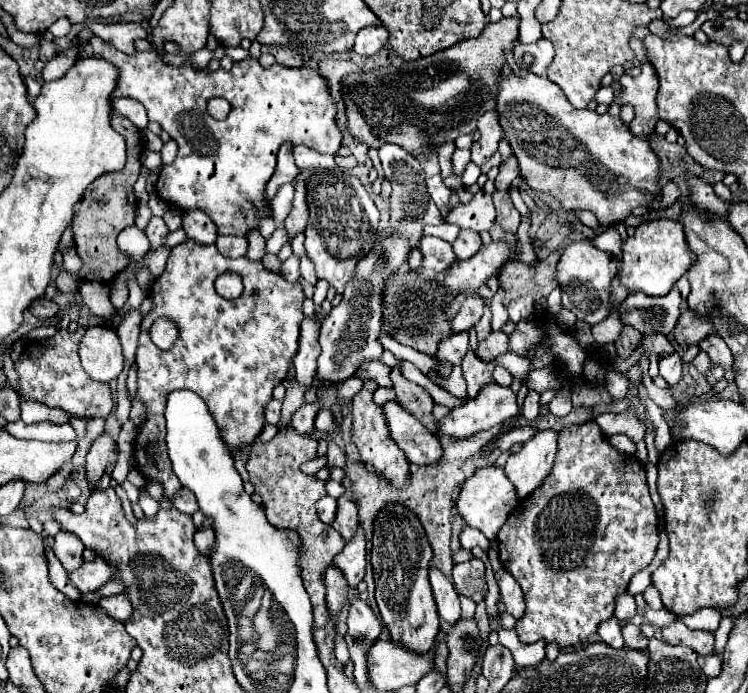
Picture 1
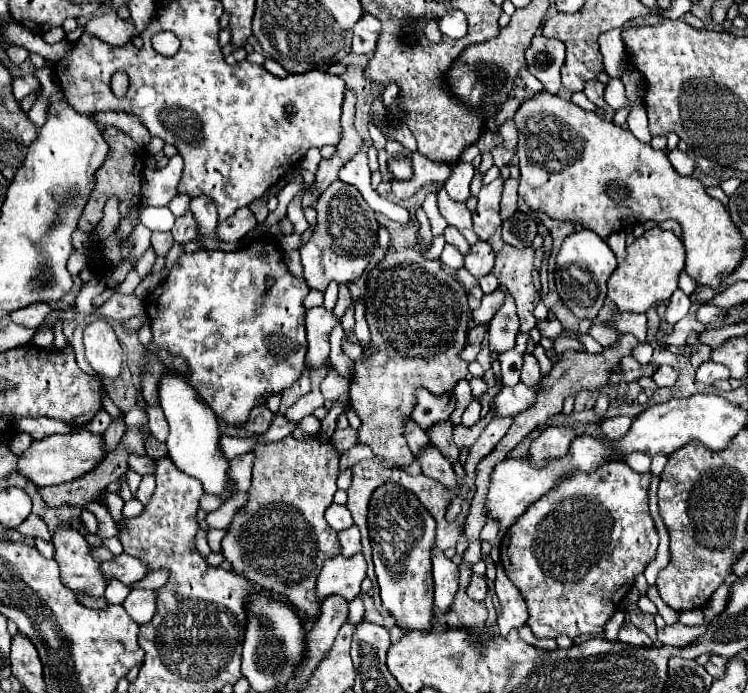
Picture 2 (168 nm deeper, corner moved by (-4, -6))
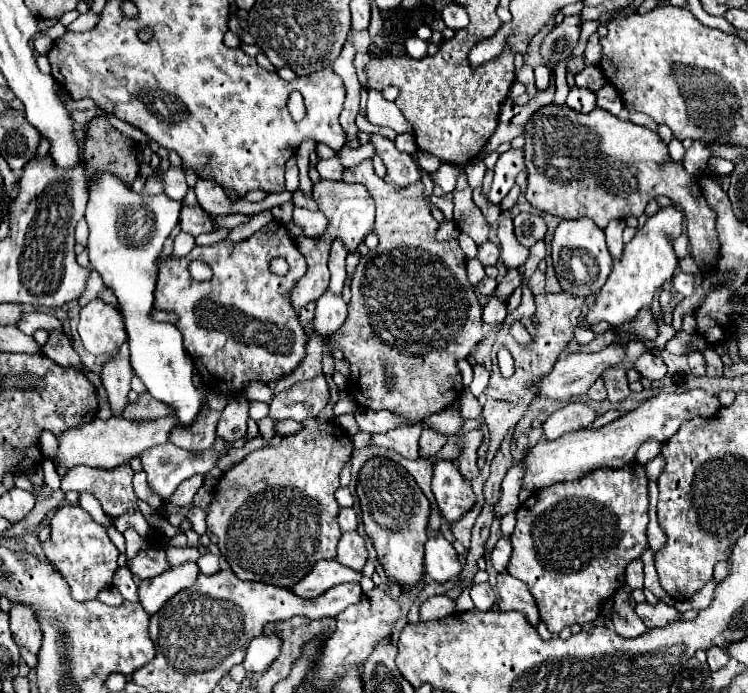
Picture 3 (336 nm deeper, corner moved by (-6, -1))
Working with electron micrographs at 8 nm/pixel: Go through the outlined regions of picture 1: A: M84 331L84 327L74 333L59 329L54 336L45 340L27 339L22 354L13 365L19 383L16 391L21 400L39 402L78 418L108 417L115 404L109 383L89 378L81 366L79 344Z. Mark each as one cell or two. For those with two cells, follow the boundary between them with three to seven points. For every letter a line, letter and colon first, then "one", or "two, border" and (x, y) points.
A: one

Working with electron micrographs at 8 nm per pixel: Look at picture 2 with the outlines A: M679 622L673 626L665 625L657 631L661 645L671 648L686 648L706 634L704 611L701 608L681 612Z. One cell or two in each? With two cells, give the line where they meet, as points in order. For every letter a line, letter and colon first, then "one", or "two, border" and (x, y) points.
A: two, border (679, 622), (688, 626), (703, 625)

